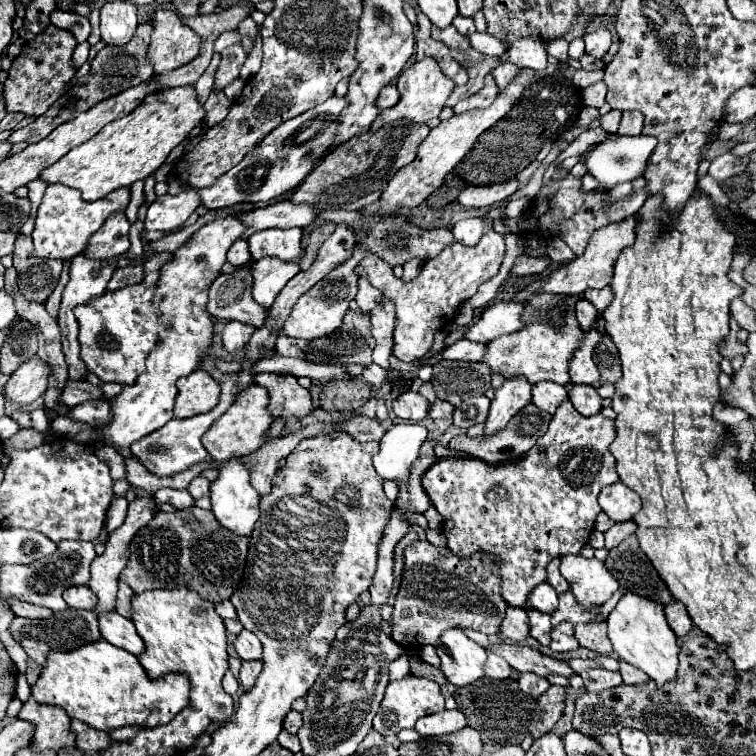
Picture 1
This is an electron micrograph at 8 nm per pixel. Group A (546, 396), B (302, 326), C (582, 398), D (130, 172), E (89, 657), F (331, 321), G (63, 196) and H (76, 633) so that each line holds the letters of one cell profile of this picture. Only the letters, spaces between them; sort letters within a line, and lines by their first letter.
A
B F
C
D
E
G
H

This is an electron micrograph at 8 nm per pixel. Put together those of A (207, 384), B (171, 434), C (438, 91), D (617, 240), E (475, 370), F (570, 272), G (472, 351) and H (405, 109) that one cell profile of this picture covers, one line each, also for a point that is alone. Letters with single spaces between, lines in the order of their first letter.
A
B
C H
D F
E
G

